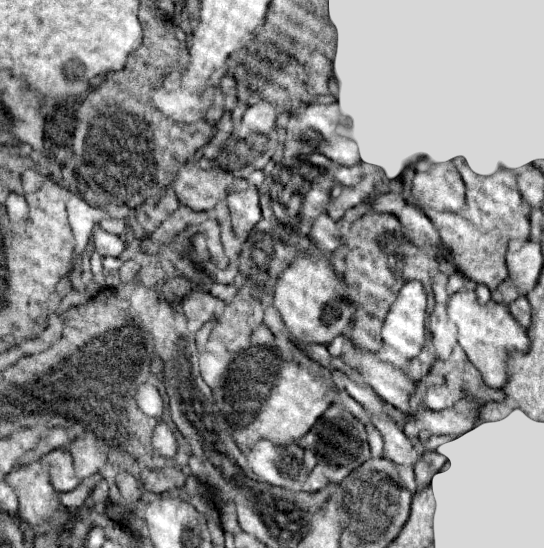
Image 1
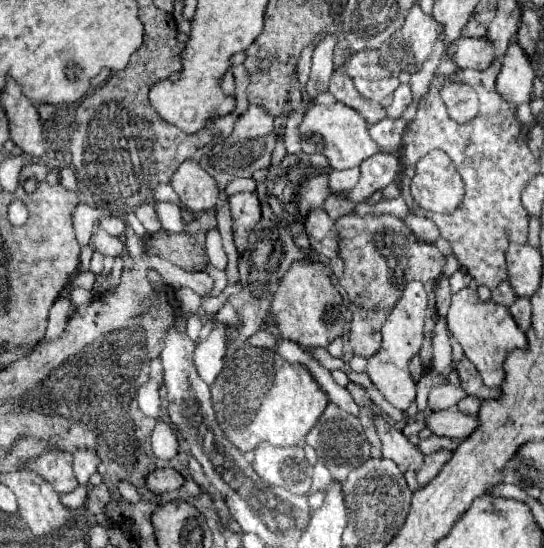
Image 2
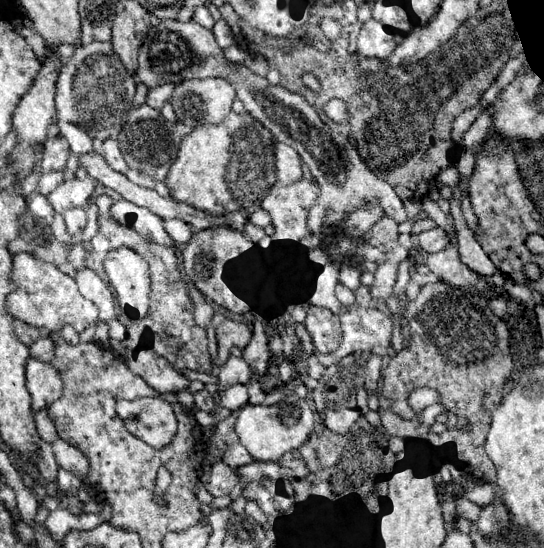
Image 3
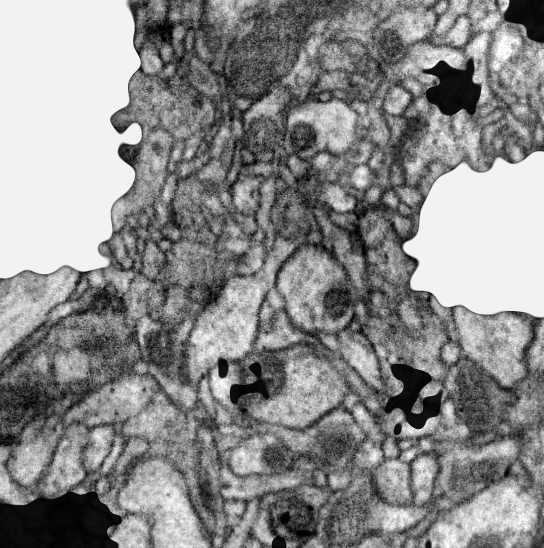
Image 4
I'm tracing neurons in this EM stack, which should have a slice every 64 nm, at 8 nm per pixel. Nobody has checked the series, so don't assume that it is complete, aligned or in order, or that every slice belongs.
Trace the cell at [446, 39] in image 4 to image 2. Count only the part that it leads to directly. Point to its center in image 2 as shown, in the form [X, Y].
[473, 30]

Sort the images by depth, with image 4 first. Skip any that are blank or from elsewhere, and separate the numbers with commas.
4, 3, 1, 2

